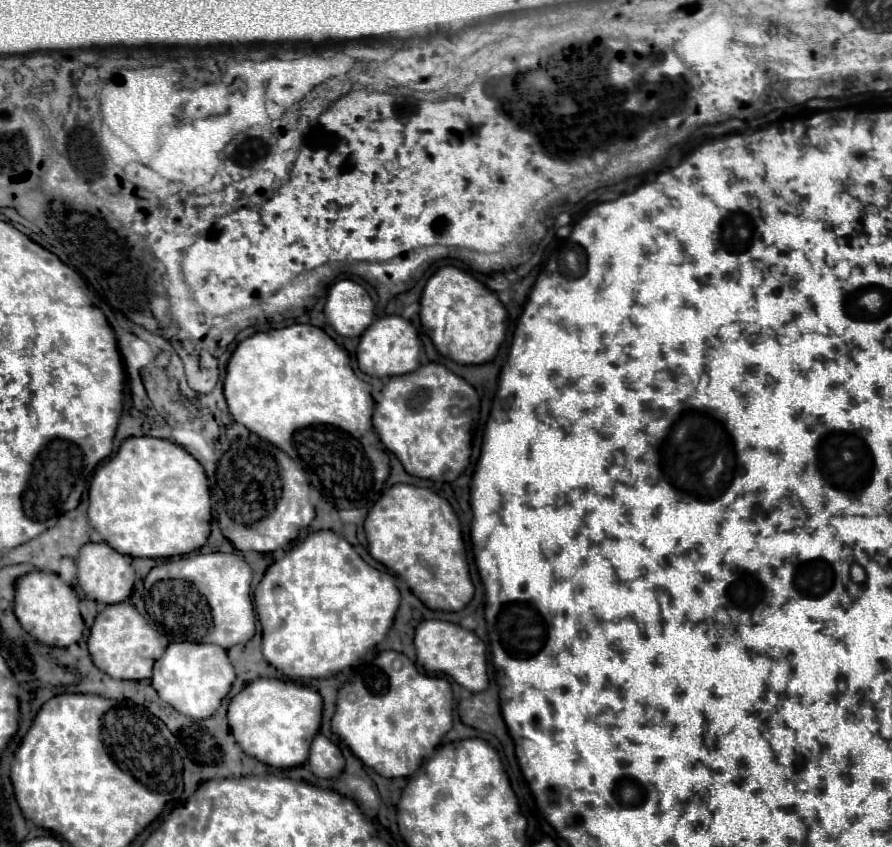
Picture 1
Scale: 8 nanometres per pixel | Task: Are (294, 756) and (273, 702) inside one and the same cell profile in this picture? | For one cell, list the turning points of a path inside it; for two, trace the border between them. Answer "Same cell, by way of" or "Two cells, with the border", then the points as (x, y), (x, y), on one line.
Same cell, by way of (299, 752), (295, 743), (294, 729)

